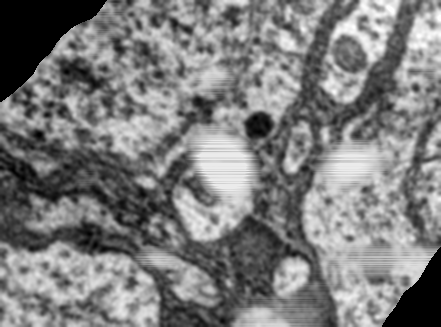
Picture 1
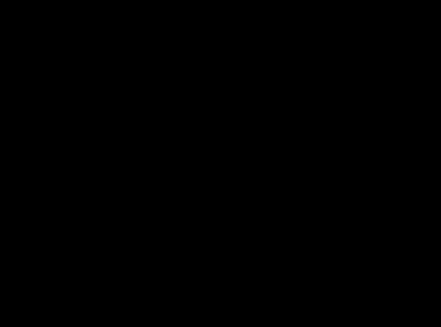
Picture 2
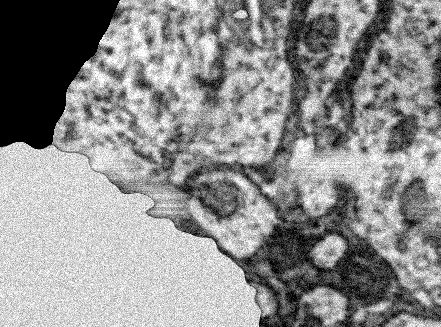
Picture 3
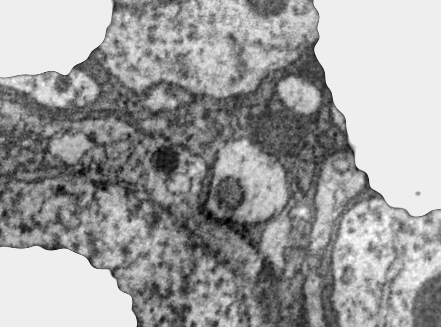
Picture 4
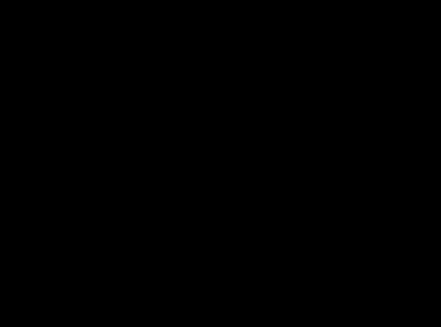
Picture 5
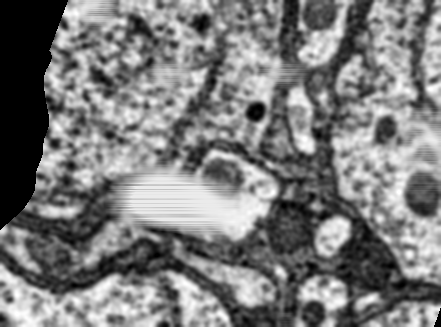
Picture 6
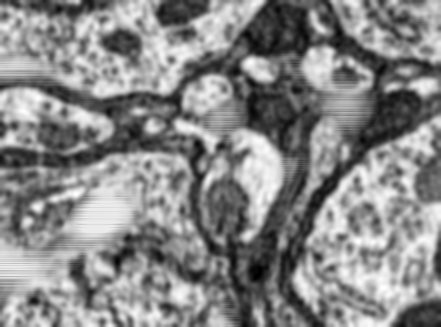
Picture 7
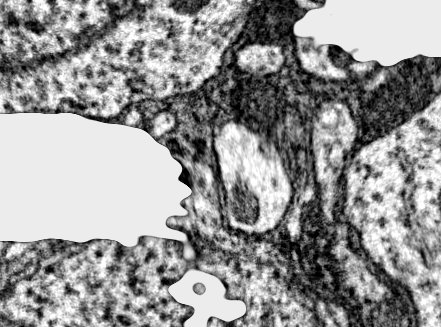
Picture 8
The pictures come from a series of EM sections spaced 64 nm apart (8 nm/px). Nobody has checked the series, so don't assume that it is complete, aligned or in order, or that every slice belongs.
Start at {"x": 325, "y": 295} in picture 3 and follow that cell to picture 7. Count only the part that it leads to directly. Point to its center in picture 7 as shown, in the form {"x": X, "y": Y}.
{"x": 328, "y": 70}

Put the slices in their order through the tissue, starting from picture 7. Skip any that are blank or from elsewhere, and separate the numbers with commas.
7, 3, 6, 1, 8, 4

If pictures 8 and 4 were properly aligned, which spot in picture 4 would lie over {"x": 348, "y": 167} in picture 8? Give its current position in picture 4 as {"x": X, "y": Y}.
{"x": 343, "y": 214}

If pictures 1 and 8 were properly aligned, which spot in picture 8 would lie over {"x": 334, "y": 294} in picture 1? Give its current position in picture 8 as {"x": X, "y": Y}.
{"x": 241, "y": 11}

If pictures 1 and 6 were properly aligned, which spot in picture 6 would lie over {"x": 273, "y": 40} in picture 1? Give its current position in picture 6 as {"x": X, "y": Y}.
{"x": 249, "y": 28}

